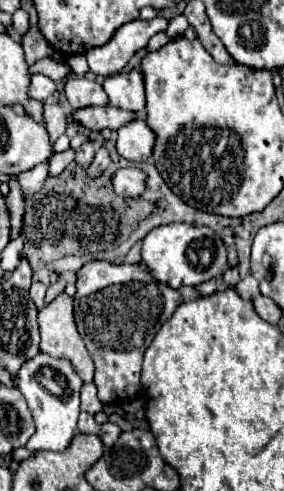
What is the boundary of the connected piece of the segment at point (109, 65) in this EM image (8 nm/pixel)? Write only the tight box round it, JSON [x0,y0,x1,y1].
[86,16,168,76]

